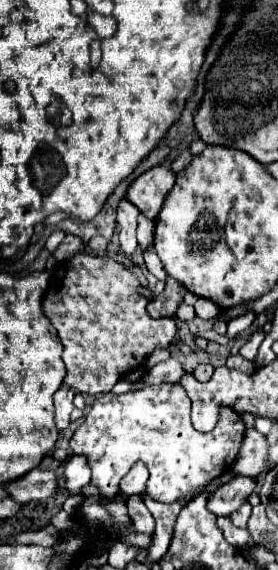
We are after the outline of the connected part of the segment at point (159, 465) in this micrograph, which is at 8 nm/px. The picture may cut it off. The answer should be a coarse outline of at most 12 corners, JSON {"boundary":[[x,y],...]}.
{"boundary":[[183,386],[103,394],[71,436],[103,496],[129,466],[177,502],[235,462],[245,424],[209,434]]}

